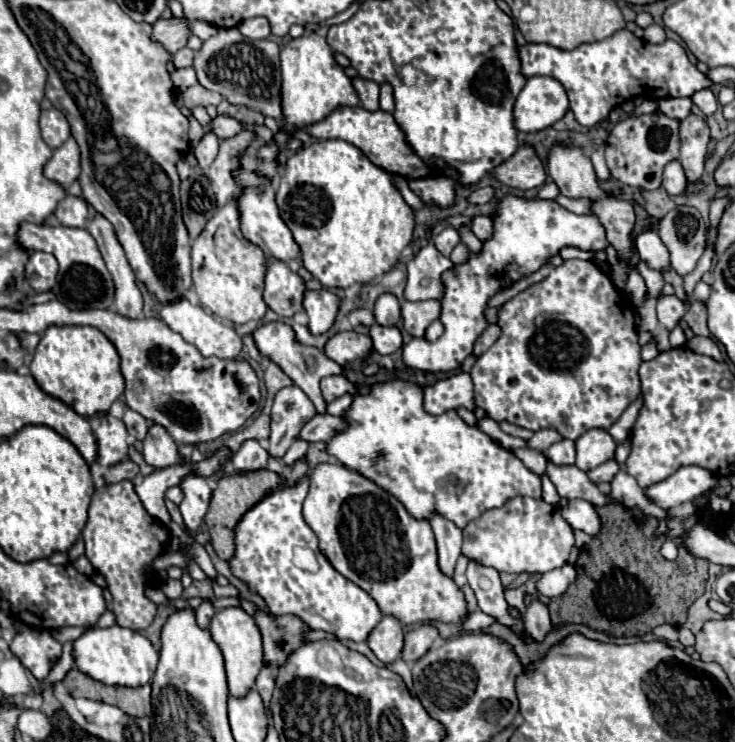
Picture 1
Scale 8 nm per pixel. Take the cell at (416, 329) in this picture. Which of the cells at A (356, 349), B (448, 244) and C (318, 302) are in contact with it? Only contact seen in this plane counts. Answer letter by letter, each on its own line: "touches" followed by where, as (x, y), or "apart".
A: apart
B: apart
C: apart

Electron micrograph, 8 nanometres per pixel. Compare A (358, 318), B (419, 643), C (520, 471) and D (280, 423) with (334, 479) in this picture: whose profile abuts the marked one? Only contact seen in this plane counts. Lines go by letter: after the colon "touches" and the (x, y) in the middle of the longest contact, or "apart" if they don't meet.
A: apart
B: touches (420, 623)
C: touches (384, 491)
D: apart

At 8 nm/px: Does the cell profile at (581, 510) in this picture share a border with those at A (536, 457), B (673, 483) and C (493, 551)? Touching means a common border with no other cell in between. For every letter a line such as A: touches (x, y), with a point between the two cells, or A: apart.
A: apart
B: apart
C: touches (565, 519)

